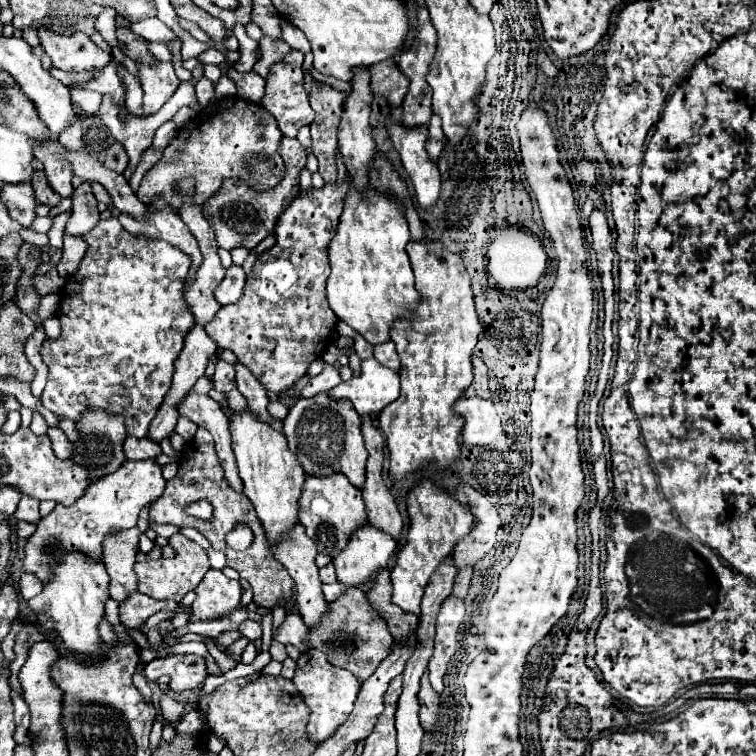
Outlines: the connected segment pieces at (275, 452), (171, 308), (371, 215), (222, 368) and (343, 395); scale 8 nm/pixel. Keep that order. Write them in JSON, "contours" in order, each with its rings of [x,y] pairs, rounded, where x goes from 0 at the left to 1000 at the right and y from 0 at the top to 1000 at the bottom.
{"contours":[[[[329,541],[303,549],[303,570],[306,570],[306,594],[313,604],[316,628],[324,639],[324,655],[337,668],[337,676],[348,692],[356,724],[361,724],[377,702],[382,702],[393,692],[396,679],[396,655],[403,639],[403,623],[388,597],[380,591],[380,578],[374,570],[361,567],[356,560],[343,557],[337,546]]],[[[155,287],[134,290],[118,308],[107,311],[107,316],[115,321],[112,340],[104,356],[89,366],[81,388],[81,406],[75,414],[81,443],[75,448],[62,448],[54,459],[57,480],[65,485],[54,533],[73,549],[97,557],[102,557],[115,541],[136,541],[149,549],[163,549],[168,573],[187,581],[194,578],[197,560],[226,512],[231,478],[242,462],[245,443],[255,435],[255,414],[250,414],[250,403],[245,403],[242,396],[253,345],[221,319],[202,316],[200,329],[200,316],[173,311],[160,300]]],[[[467,247],[462,250],[446,308],[435,324],[438,364],[433,369],[433,398],[440,414],[464,430],[472,440],[478,440],[491,456],[515,451],[515,435],[520,425],[525,419],[536,419],[536,414],[541,419],[546,406],[554,401],[554,388],[546,377],[546,356],[536,332],[541,316],[544,311],[536,292],[536,279],[530,271],[525,271],[525,266],[520,266],[520,261],[509,261],[509,255],[499,255],[493,247],[485,247],[483,253]]],[[[287,478],[284,480],[284,499],[282,499],[282,512],[292,520],[303,520],[311,515],[311,488],[300,478]]],[[[496,472],[478,478],[478,496],[451,504],[435,517],[440,528],[462,528],[467,541],[478,549],[501,546],[509,536],[528,525],[528,493],[509,488]]]]}

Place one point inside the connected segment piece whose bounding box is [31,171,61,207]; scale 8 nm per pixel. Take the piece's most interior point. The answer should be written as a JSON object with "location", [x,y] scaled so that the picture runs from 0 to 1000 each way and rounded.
{"location":[58,255]}

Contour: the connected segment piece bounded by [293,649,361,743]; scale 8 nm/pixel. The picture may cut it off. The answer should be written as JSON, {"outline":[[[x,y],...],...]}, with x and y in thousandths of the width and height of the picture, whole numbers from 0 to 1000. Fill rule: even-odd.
{"outline":[[[406,858],[403,864],[398,864],[388,903],[411,938],[406,970],[417,983],[425,983],[433,975],[438,975],[446,967],[446,962],[462,948],[462,943],[467,940],[467,930],[472,925],[472,917],[478,911],[478,901],[464,888],[440,882],[435,874],[430,874],[430,866],[417,858]]]}

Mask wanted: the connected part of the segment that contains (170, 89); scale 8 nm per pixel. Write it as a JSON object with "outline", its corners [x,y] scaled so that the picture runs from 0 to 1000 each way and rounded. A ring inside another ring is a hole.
{"outline":[[[181,81],[181,91],[184,91],[184,107],[187,107],[189,120],[192,120],[189,152],[202,152],[234,120],[239,107],[234,104],[226,83],[210,81],[208,86],[187,86]]]}

